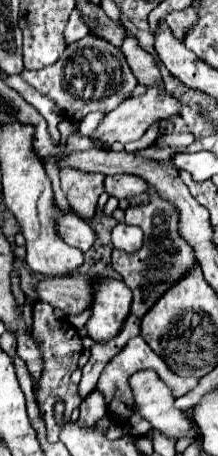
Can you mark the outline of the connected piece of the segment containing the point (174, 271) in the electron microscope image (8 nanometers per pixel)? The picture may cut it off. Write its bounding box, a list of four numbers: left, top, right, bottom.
[79,194,195,398]

